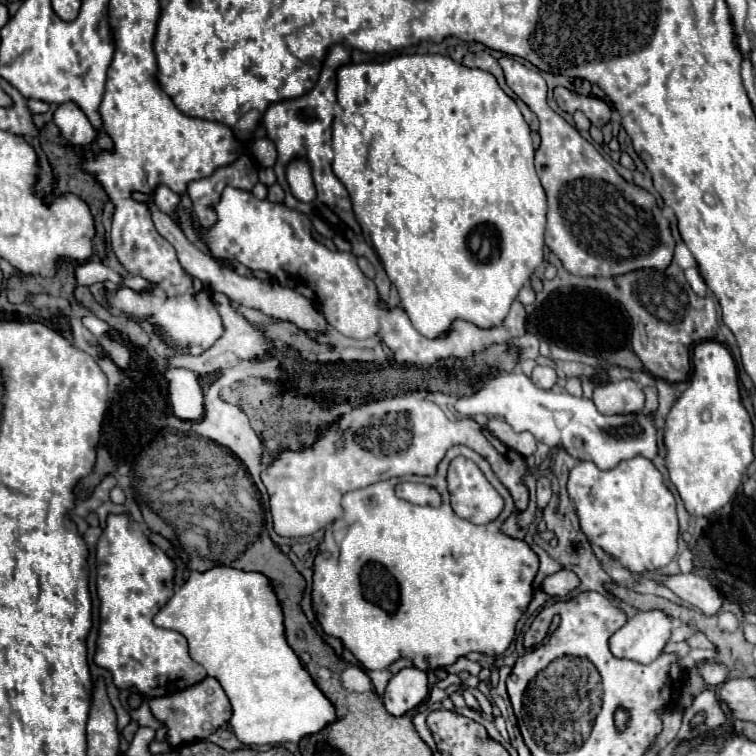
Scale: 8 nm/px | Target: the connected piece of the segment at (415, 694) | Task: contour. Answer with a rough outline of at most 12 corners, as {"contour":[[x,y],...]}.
{"contour":[[407,667],[391,677],[383,705],[401,717],[427,697],[427,673]]}

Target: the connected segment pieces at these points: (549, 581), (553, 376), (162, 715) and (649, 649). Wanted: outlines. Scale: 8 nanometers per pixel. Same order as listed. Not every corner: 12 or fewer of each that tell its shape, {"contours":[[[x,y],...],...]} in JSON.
{"contours":[[[561,569],[541,583],[547,595],[565,597],[579,585],[573,571]],[[553,367],[533,369],[531,381],[539,389],[551,389],[557,381]],[[207,677],[149,701],[171,747],[227,725],[231,703]],[[639,611],[615,631],[609,649],[619,659],[655,661],[673,619]]]}

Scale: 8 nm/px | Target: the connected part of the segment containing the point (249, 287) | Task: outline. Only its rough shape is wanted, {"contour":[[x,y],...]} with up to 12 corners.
{"contour":[[151,207],[159,233],[181,265],[211,291],[321,331],[325,317],[311,299],[261,279],[239,277],[225,263],[183,241],[183,233]]}

